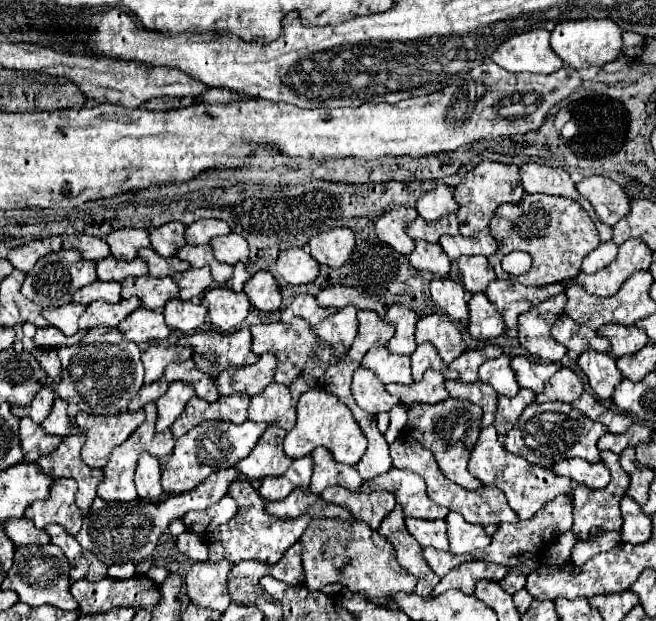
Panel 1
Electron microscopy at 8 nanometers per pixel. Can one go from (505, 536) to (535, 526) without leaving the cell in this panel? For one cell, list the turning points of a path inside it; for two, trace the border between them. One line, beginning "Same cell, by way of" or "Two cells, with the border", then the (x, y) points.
Same cell, by way of (520, 534)

